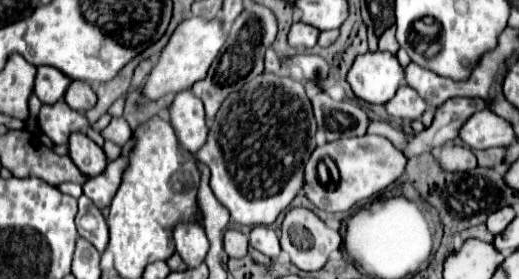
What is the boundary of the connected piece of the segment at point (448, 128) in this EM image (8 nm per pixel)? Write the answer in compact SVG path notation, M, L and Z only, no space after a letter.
M450 98L434 112L434 122L424 132L416 134L404 148L406 158L432 152L456 138L458 128L474 114L484 110L486 104L480 98Z

